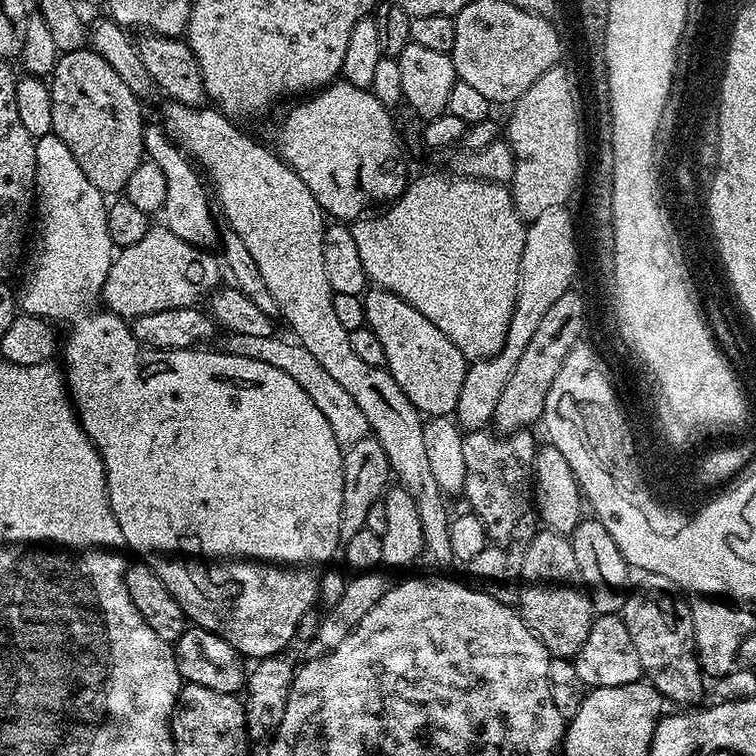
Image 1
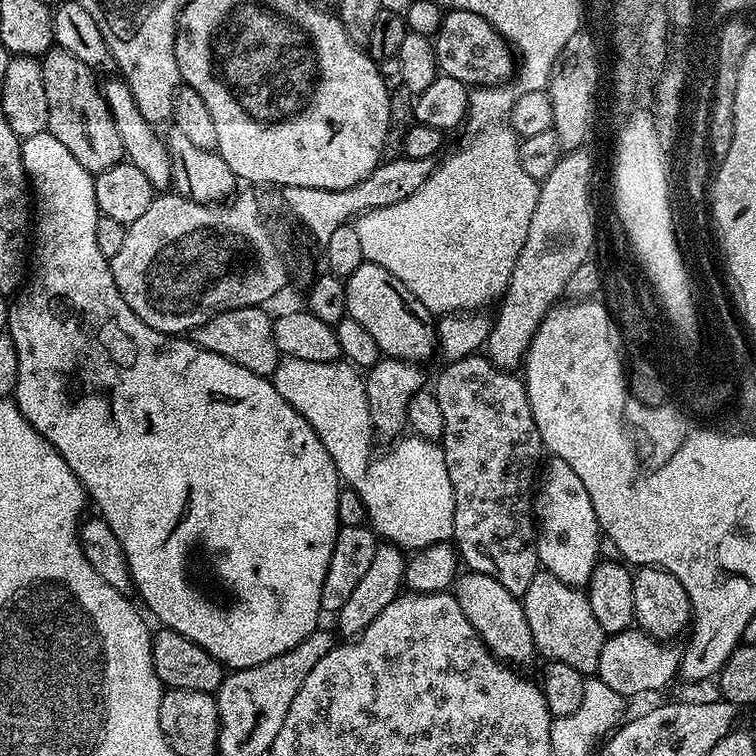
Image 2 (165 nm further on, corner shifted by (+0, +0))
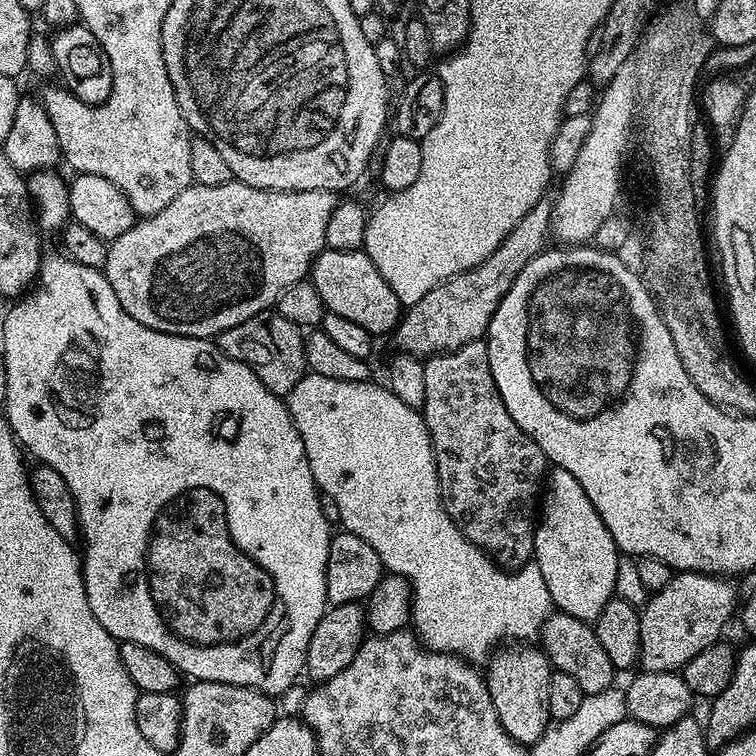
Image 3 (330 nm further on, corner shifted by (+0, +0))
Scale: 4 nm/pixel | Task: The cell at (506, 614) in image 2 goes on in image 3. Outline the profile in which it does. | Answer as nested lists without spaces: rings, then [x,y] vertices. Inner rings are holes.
[[[508,642],[495,649],[486,661],[490,702],[498,710],[498,722],[514,742],[525,746],[536,744],[550,723],[550,678],[554,671],[545,653],[532,646],[528,642]]]

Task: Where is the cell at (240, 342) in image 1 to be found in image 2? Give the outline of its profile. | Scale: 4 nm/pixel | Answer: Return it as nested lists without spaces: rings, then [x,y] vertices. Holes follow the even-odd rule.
[[[285,356],[278,362],[270,379],[274,390],[278,390],[278,394],[282,394],[282,398],[286,398],[286,402],[290,402],[290,406],[294,406],[294,410],[298,410],[298,414],[302,414],[306,422],[310,422],[322,446],[326,446],[326,454],[334,458],[341,481],[347,487],[349,484],[356,491],[357,498],[364,503],[364,508],[368,511],[367,523],[377,537],[401,550],[415,550],[452,540],[454,490],[450,486],[443,447],[412,434],[409,435],[409,440],[397,439],[385,456],[368,464],[368,443],[374,440],[374,429],[370,422],[364,382],[361,373],[353,365],[347,362],[306,362],[303,358]]]

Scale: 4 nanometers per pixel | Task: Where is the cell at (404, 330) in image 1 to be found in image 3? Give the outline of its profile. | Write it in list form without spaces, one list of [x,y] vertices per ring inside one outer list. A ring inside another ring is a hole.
[[[328,248],[316,257],[310,273],[312,285],[322,294],[322,302],[327,311],[342,314],[349,322],[362,326],[362,330],[371,332],[373,337],[380,338],[393,331],[400,323],[402,305],[390,290],[390,282],[378,274],[378,266],[370,262],[363,250],[334,250]]]

